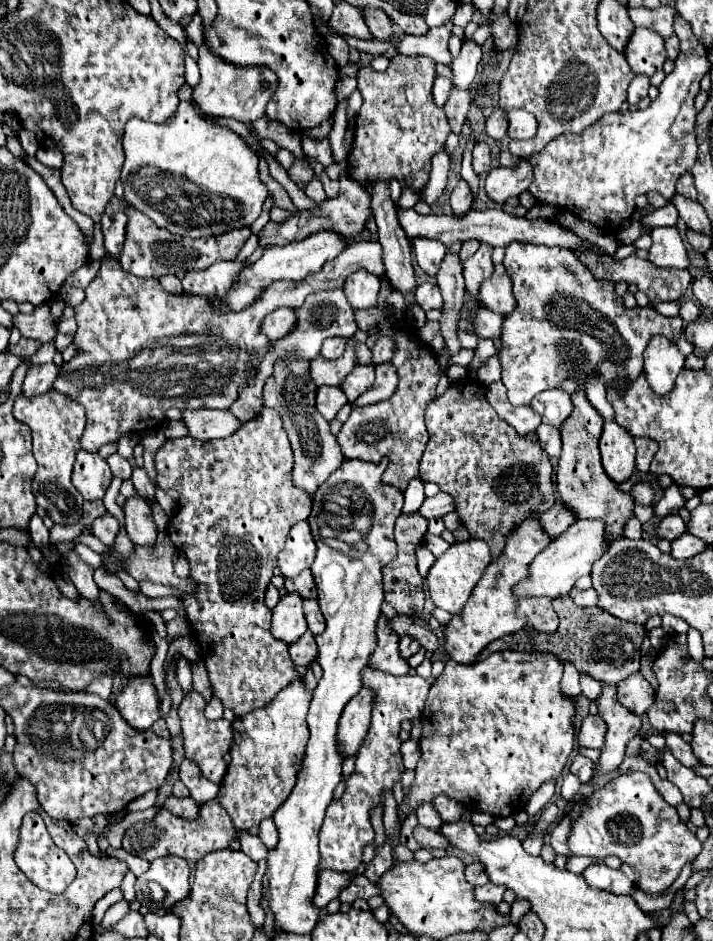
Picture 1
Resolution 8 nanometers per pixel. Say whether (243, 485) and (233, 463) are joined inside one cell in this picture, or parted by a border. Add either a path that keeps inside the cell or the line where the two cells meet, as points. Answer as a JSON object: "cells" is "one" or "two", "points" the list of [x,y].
{"cells":"one","points":[[233,476]]}

